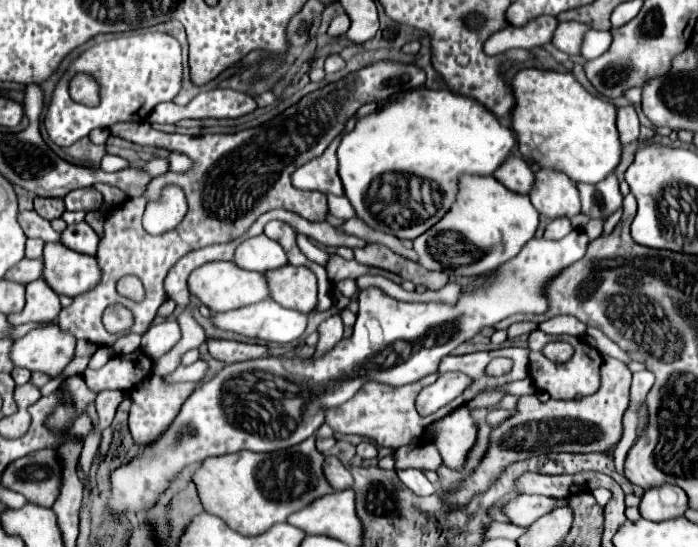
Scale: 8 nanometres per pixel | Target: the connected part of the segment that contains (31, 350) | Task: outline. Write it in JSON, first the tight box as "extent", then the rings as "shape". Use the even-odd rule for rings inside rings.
{"extent":[12,322,76,390],"shape":[[[58,322],[32,328],[24,338],[16,340],[12,346],[12,362],[16,366],[28,368],[32,372],[44,372],[50,378],[62,378],[58,390],[66,384],[64,370],[74,358],[76,338],[60,330]]]}

